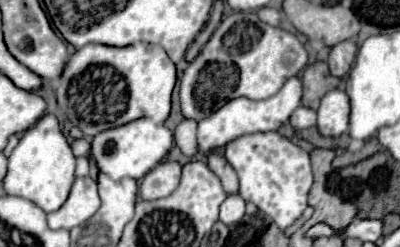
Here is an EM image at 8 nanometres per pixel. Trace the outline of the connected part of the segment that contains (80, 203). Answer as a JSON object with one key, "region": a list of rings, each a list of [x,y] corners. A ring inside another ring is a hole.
{"region":[[[76,177],[66,203],[48,215],[48,225],[52,229],[72,229],[86,223],[86,219],[90,219],[98,207],[98,185],[90,177]]]}

